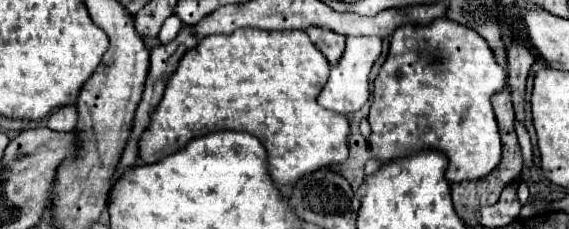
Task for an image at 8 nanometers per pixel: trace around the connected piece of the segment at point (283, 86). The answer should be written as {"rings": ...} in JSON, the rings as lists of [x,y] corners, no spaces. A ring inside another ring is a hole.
{"rings":[[[246,27],[246,29],[236,29],[232,35],[208,35],[208,37],[200,39],[200,43],[194,49],[190,49],[190,51],[186,51],[182,55],[182,59],[178,61],[176,71],[168,77],[164,95],[162,95],[158,107],[150,113],[150,123],[148,123],[146,131],[140,135],[140,139],[138,139],[138,155],[140,155],[140,159],[144,163],[156,163],[158,159],[162,159],[166,155],[172,155],[174,151],[182,149],[196,135],[206,135],[206,133],[222,131],[222,129],[244,131],[244,133],[250,133],[256,139],[260,139],[260,143],[266,147],[266,153],[268,153],[268,173],[274,179],[274,183],[278,183],[278,185],[292,185],[302,175],[308,175],[310,171],[314,171],[318,167],[324,167],[324,165],[342,163],[348,157],[348,143],[346,143],[346,135],[350,131],[348,119],[338,115],[338,113],[332,113],[328,109],[322,109],[316,103],[316,97],[318,97],[318,93],[322,91],[327,83],[329,75],[330,64],[326,61],[326,57],[312,45],[312,41],[308,39],[306,31],[264,31],[264,29],[250,29],[250,27]]]}

